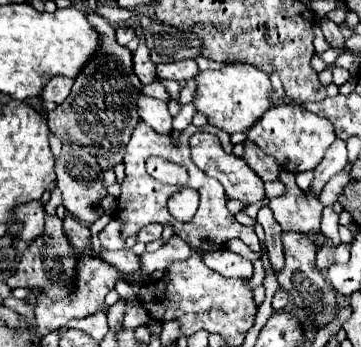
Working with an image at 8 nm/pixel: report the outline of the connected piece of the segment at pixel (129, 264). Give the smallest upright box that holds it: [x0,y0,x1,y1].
[94,250,140,274]

